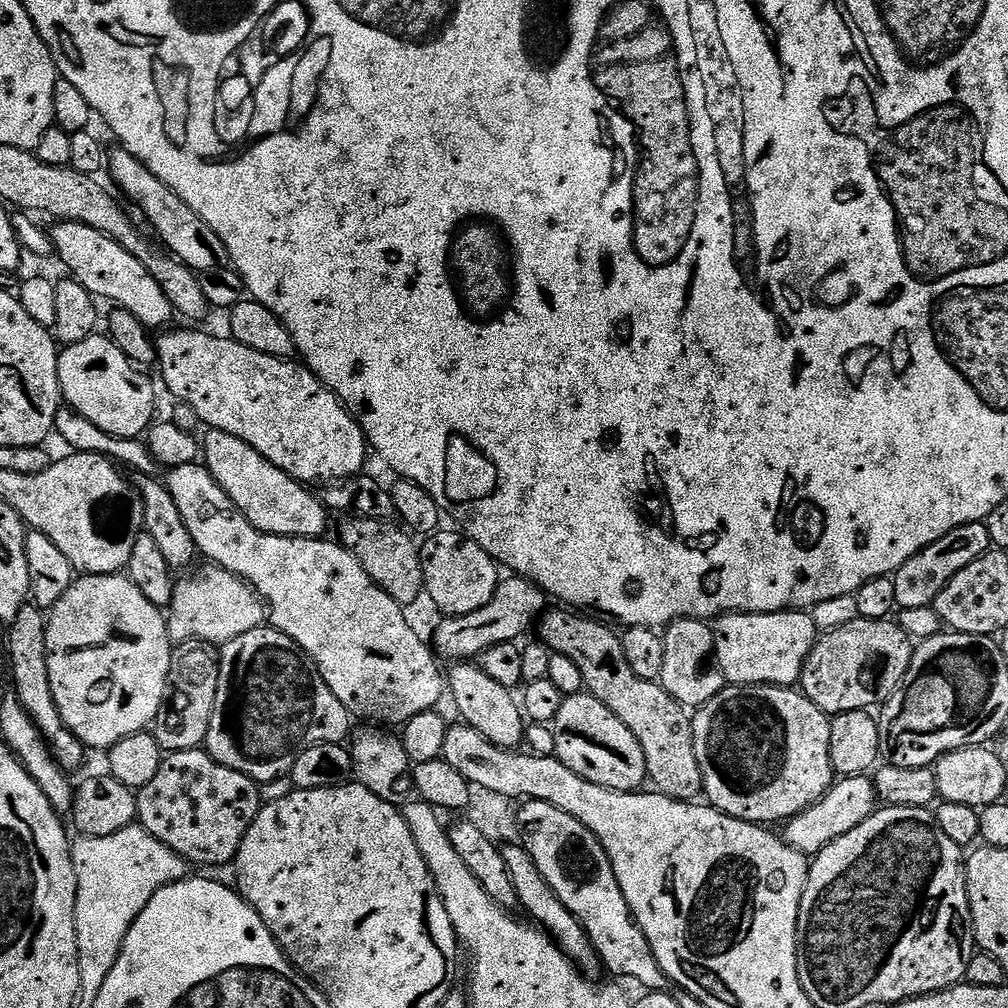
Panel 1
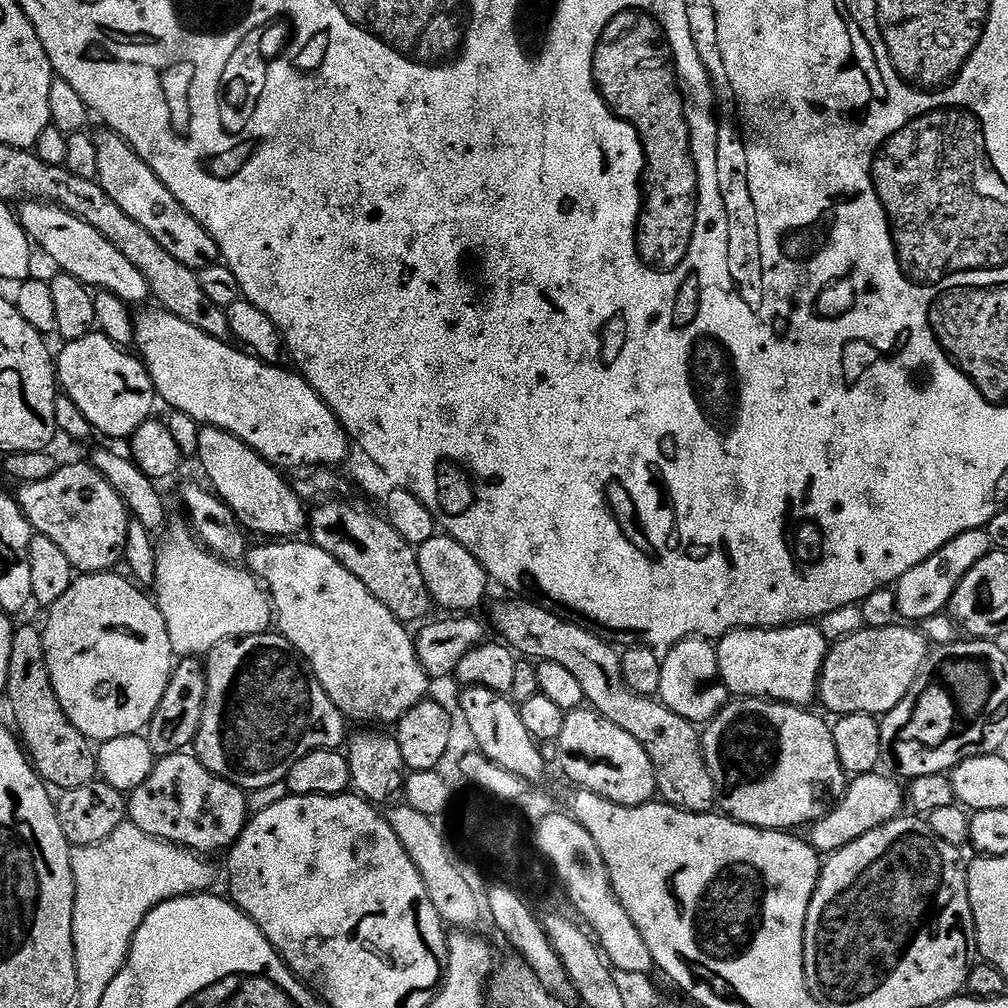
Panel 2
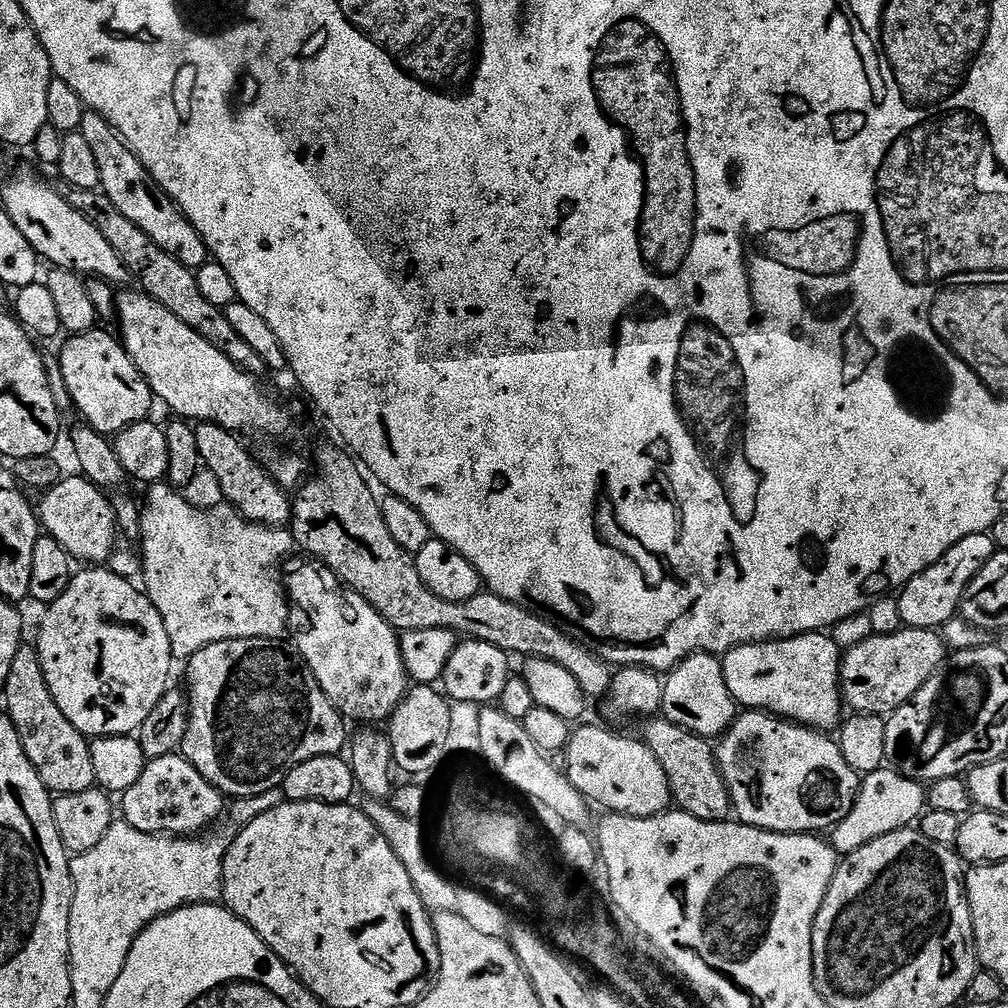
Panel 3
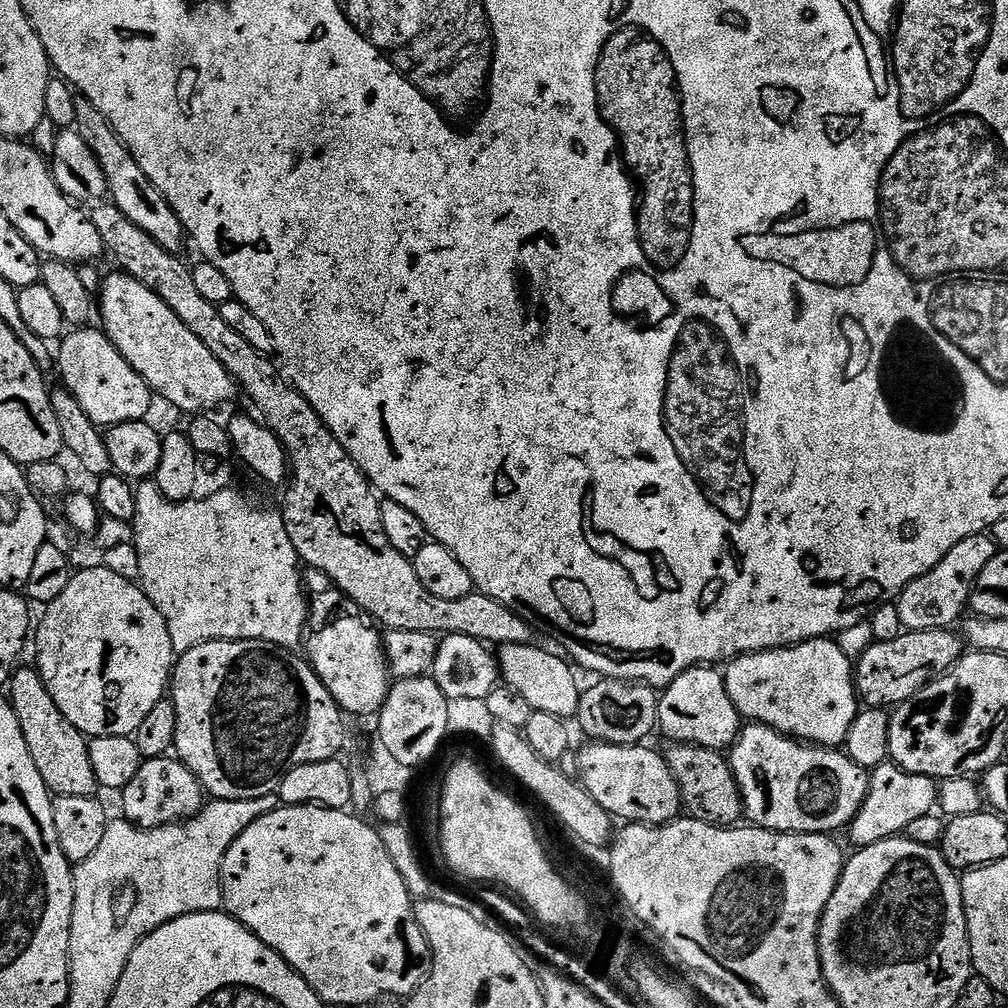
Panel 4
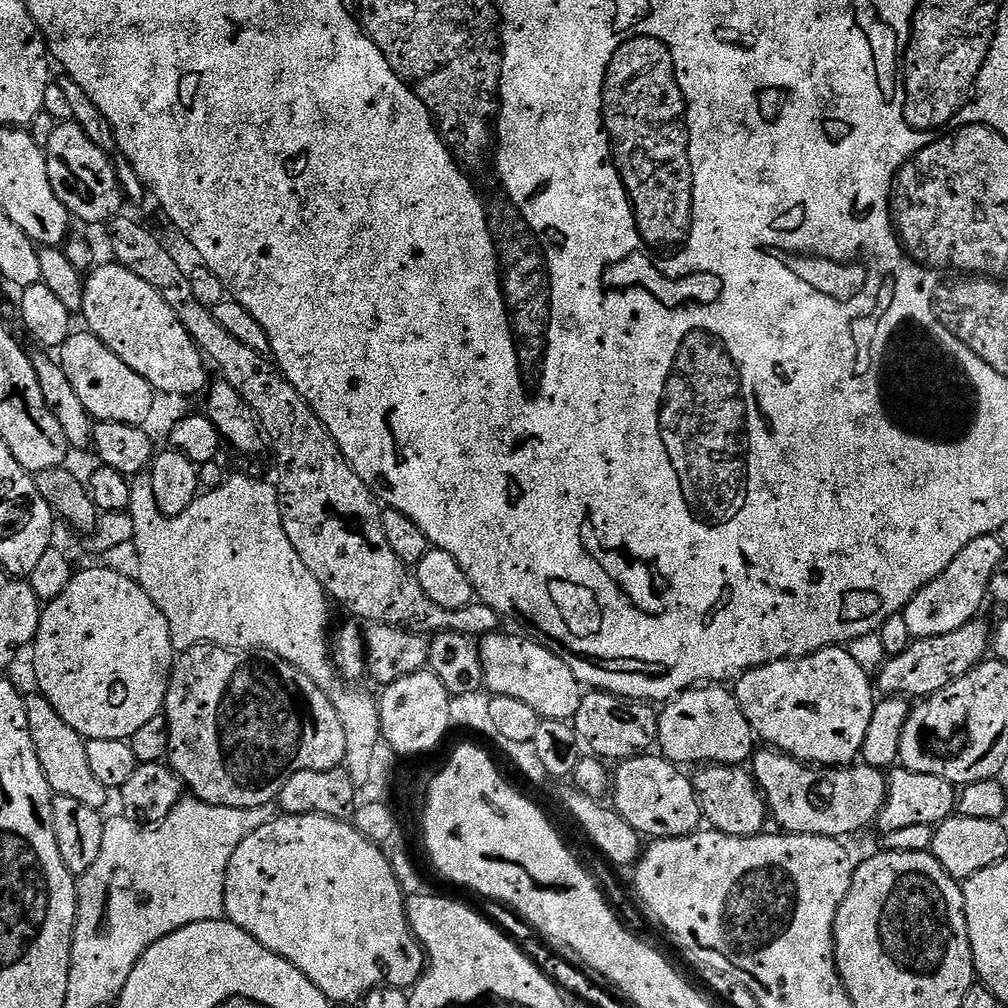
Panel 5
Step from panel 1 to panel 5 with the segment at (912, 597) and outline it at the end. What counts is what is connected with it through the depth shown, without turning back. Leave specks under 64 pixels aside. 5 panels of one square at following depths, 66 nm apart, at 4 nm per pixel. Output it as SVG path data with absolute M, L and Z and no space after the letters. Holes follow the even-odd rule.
M995 535L974 538L934 582L930 582L905 606L903 616L910 634L918 640L922 638L938 638L938 634L950 634L981 615L980 607L984 604L984 596L989 595L988 587L992 575L998 566L1006 559L1006 553L996 541Z

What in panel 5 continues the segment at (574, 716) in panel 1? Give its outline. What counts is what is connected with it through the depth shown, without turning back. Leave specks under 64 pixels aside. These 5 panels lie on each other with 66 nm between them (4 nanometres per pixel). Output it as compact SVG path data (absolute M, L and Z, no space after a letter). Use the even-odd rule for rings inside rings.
M641 754L615 765L610 780L610 797L616 813L641 836L650 840L684 837L699 829L702 822L696 787L689 773L681 770L663 755Z

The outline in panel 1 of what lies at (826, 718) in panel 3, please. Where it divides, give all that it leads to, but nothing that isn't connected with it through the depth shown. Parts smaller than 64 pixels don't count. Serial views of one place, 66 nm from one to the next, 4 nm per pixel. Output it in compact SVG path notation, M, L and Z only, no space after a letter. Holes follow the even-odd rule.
M804 610L791 612L730 612L715 621L714 635L716 651L715 667L720 669L725 681L732 686L796 686L804 673L804 663L808 660L812 647L816 645L818 633L811 615Z

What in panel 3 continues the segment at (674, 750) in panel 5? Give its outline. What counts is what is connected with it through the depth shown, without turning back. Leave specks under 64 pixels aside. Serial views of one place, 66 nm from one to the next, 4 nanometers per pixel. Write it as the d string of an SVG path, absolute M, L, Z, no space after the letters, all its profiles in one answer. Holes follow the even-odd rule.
M695 652L667 673L664 680L663 719L690 730L695 736L719 738L727 732L737 715L738 705L726 686L723 663L713 653Z

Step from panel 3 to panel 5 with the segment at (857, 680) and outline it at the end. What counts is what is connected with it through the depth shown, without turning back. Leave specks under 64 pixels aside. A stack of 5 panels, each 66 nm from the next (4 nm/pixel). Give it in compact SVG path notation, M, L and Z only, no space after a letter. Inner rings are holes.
M977 618L969 622L966 626L962 626L958 630L954 630L950 634L938 634L938 638L922 638L921 640L913 639L912 645L906 650L902 650L902 654L897 656L888 656L881 668L878 669L878 677L880 676L880 684L878 680L878 688L885 697L899 696L901 698L923 698L932 696L938 690L942 690L946 686L950 686L950 682L954 682L958 678L962 678L966 674L970 674L970 670L976 667L989 655L990 652L990 624L984 621L984 618Z

